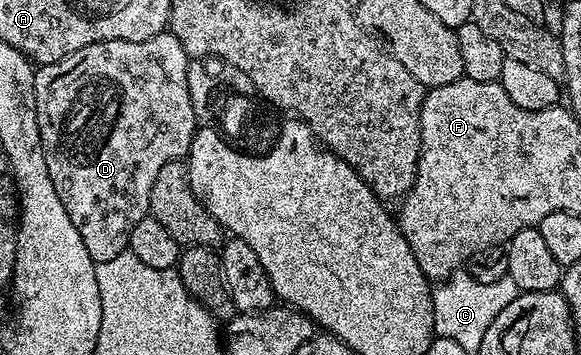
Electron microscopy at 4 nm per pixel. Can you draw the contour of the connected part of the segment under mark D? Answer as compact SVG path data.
M164 33L157 37L149 37L149 41L118 39L85 45L85 49L77 49L77 53L61 61L42 64L35 72L37 129L41 133L45 165L49 165L49 181L53 181L53 189L57 189L57 197L61 197L61 205L65 205L65 213L69 213L69 221L73 221L77 233L81 233L81 241L85 241L85 249L89 249L89 257L97 265L117 257L117 253L128 250L133 225L137 225L137 221L144 219L150 209L153 180L157 178L157 173L161 173L161 165L169 165L169 161L180 161L191 150L191 142L197 130L197 120L193 101L189 97L188 62L189 56L181 45L181 41L177 41L175 35Z

